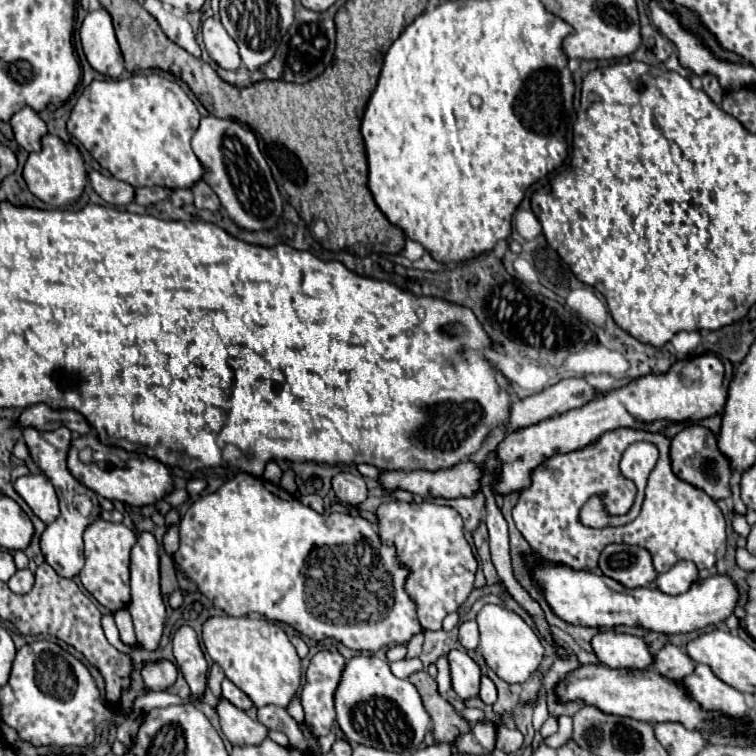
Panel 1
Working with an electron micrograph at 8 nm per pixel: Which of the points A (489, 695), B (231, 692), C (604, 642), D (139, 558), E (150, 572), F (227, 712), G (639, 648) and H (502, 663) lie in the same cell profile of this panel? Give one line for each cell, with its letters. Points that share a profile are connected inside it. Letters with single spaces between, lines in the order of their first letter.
A
B
C G
D E
F
H

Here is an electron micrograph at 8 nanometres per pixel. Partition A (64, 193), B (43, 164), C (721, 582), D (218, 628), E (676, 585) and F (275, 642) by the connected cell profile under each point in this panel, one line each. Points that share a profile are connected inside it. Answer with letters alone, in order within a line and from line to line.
A B
C
D F
E

